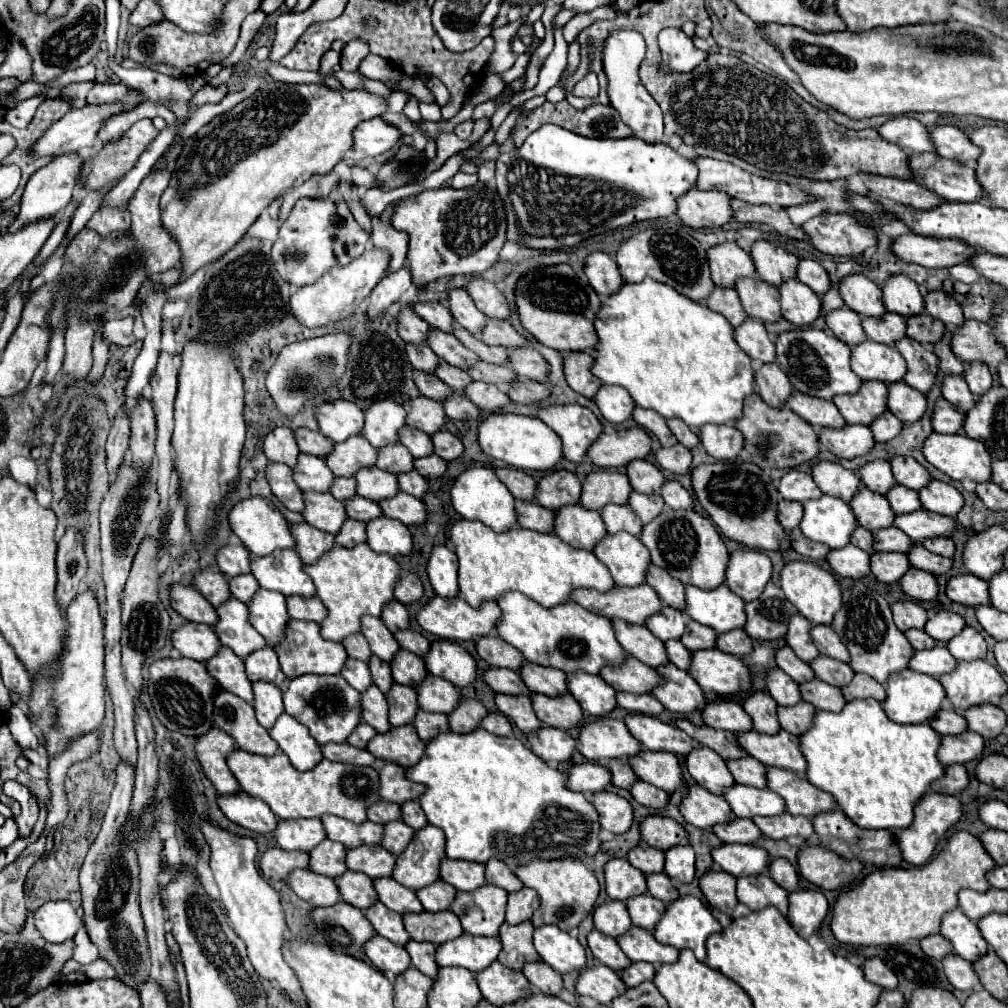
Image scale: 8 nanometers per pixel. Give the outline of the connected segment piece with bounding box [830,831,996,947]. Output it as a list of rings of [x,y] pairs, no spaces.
[[[958,831],[954,833],[946,847],[938,853],[938,857],[934,857],[928,865],[924,867],[884,867],[878,869],[874,873],[870,873],[860,885],[854,885],[852,889],[844,891],[836,905],[834,905],[834,915],[830,921],[830,929],[834,933],[834,937],[842,943],[848,945],[862,945],[862,947],[872,947],[872,945],[904,945],[910,939],[920,941],[924,937],[930,935],[938,935],[940,933],[940,923],[942,923],[942,915],[956,909],[958,907],[958,891],[962,889],[974,889],[974,891],[988,891],[990,883],[986,879],[986,873],[992,871],[996,867],[994,859],[988,855],[988,851],[984,849],[982,841],[966,831]]]

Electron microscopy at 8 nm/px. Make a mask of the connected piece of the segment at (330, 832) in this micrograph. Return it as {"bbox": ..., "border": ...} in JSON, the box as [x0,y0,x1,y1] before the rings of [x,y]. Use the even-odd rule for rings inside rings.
{"bbox":[320,815,384,849],"border":[[[336,815],[322,817],[320,821],[324,823],[328,839],[342,843],[346,849],[356,849],[360,845],[380,845],[384,837],[384,827],[372,821],[366,821],[364,825],[356,825]]]}

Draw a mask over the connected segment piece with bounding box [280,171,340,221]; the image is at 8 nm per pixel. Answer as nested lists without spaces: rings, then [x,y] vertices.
[[[326,173],[326,175],[312,175],[308,181],[304,181],[300,187],[290,189],[284,195],[284,203],[280,209],[280,221],[288,219],[294,203],[298,199],[326,199],[332,189],[340,185],[340,175],[338,173]]]

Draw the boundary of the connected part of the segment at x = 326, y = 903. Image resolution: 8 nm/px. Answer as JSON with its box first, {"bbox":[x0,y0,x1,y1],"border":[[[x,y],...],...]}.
{"bbox":[288,871,342,907],"border":[[[292,871],[288,885],[300,899],[310,903],[312,907],[332,907],[342,901],[336,881],[314,871]]]}

